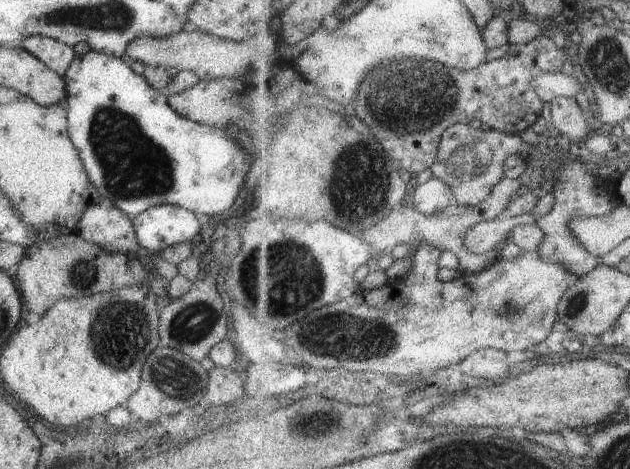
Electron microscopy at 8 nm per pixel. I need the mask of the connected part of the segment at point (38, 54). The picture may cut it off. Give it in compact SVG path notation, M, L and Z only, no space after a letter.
M30 36L20 40L18 47L40 60L47 68L62 77L75 53L72 47L44 36Z

